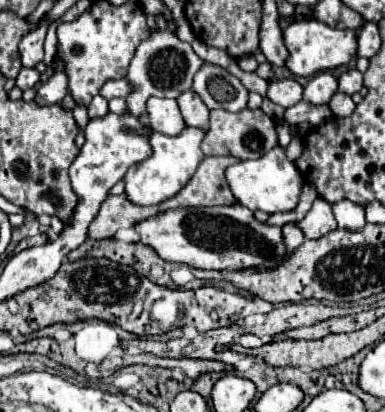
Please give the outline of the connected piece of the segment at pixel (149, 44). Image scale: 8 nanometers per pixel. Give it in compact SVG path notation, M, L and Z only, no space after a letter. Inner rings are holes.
M162 16L156 18L156 24L158 24L158 30L152 32L150 38L138 46L128 70L128 80L134 86L134 92L126 98L126 104L130 114L134 116L140 116L142 110L146 110L146 100L150 96L178 98L182 92L190 90L194 74L204 64L188 42L182 42L176 34L168 30L168 22Z

